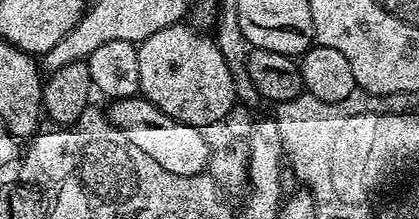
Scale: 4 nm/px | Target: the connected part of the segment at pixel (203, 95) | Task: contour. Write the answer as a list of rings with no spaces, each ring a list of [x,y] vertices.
[[[183,22],[173,27],[158,29],[150,37],[138,44],[138,65],[140,66],[140,95],[150,100],[162,113],[174,117],[191,127],[208,129],[211,123],[219,124],[230,113],[237,102],[234,81],[230,69],[226,69],[226,61],[218,49],[215,38],[199,35],[192,27],[184,27]]]

